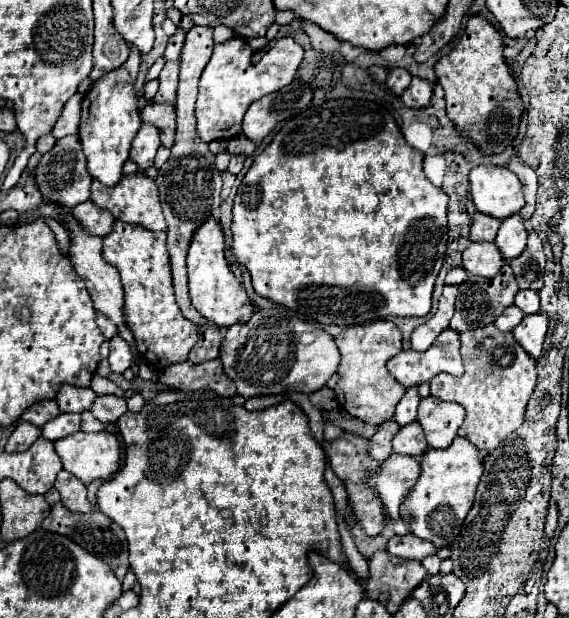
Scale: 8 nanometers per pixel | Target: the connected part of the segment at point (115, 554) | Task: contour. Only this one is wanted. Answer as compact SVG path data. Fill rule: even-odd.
M56 502L52 506L50 516L42 522L42 528L48 530L48 532L56 532L56 534L68 536L78 546L88 550L92 556L104 560L114 570L118 580L122 580L124 574L128 572L128 542L126 542L124 530L116 522L112 522L108 516L104 516L100 510L90 510L86 514L78 514L78 512L66 510L60 502Z

